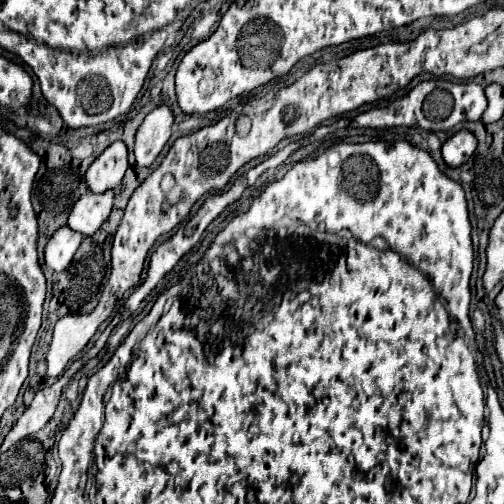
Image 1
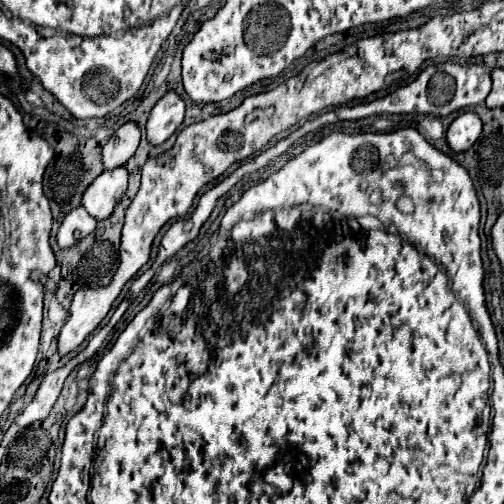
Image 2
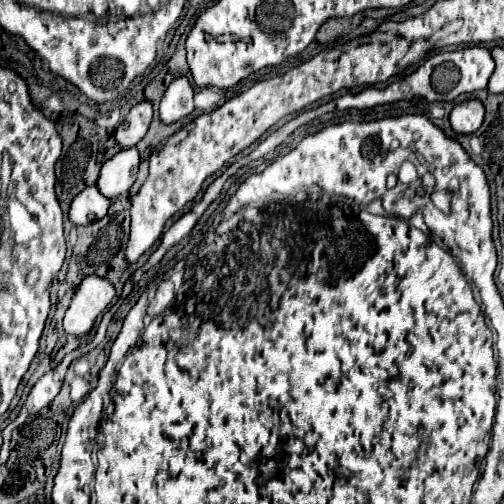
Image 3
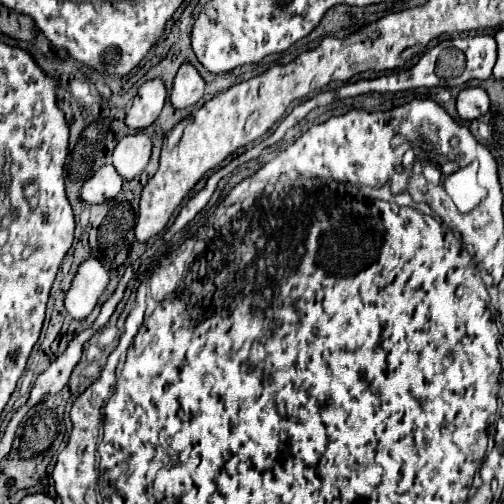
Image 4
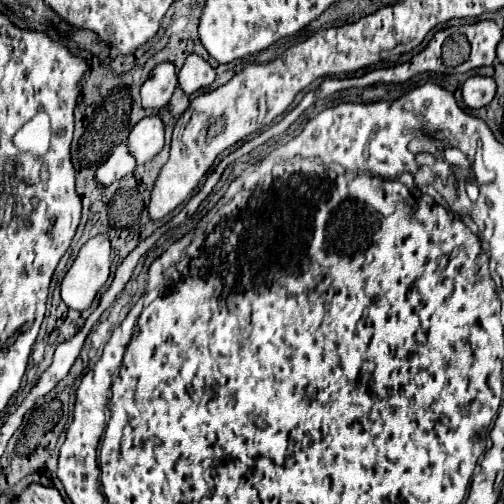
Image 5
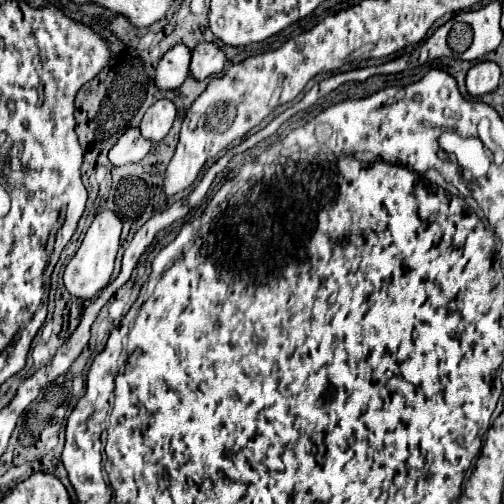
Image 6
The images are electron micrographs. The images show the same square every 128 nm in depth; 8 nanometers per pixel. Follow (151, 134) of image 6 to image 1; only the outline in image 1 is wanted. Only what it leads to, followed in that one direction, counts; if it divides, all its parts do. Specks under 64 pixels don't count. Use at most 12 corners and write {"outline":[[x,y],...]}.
{"outline":[[116,190],[86,192],[68,224],[92,236],[110,216]]}

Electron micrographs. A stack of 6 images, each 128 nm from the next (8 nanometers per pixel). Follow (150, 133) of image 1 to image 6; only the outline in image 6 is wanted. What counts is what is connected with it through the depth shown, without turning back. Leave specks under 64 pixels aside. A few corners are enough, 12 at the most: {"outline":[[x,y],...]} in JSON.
{"outline":[[216,42],[192,50],[190,74],[196,80],[218,76],[226,52]]}

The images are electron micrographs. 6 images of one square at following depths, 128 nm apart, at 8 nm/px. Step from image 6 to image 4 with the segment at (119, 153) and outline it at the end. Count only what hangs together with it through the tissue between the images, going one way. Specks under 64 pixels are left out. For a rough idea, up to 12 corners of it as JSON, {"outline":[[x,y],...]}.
{"outline":[[106,164],[80,190],[82,200],[98,204],[116,198],[124,178]]}

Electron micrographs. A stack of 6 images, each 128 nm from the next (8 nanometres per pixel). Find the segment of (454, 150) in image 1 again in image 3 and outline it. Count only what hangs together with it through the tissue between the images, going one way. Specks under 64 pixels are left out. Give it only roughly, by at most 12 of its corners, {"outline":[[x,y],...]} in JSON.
{"outline":[[466,100],[454,106],[456,134],[472,134],[484,120],[484,104]]}

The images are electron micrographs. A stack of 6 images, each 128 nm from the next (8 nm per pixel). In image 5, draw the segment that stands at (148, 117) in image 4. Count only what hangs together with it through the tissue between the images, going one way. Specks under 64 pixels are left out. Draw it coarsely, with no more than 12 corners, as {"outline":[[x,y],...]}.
{"outline":[[158,64],[142,84],[142,108],[160,110],[172,98],[178,72]]}

